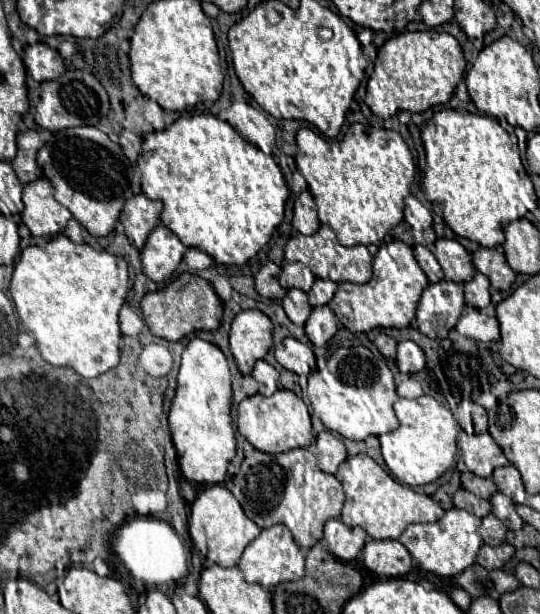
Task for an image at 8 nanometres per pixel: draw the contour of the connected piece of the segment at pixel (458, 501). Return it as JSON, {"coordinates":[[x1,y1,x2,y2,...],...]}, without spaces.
{"coordinates":[[459,489,455,495,453,495,453,505,457,509,465,509,477,517,485,517,491,513,491,503,487,499,481,499,465,489]]}

